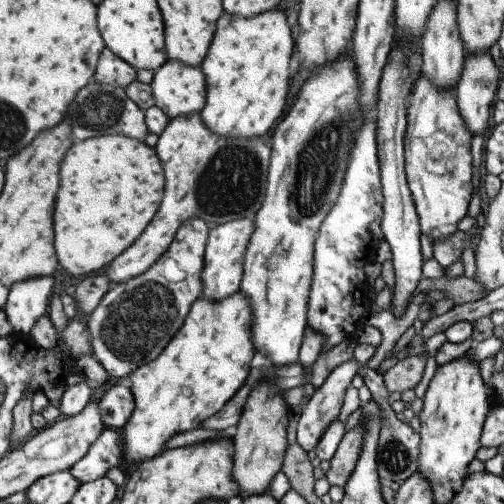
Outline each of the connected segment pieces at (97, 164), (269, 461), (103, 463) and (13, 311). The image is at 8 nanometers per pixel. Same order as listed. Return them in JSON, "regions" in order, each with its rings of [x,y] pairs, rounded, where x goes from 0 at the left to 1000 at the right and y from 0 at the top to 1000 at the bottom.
{"regions":[[[[242,268],[188,270],[149,282],[117,329],[117,377],[105,409],[105,488],[115,530],[137,548],[196,540],[288,456],[323,389],[323,337],[304,292]]],[[[520,754],[488,786],[470,843],[456,857],[458,944],[470,960],[470,980],[480,990],[510,984],[532,972],[542,946],[554,937],[567,897],[565,851],[573,808],[546,762]]],[[[206,851],[177,885],[169,905],[153,913],[133,937],[157,958],[204,946],[212,929],[224,929],[242,915],[240,871],[234,853]]],[[[103,548],[58,552],[18,571],[6,623],[28,665],[56,669],[65,643],[91,623],[105,558]]]]}

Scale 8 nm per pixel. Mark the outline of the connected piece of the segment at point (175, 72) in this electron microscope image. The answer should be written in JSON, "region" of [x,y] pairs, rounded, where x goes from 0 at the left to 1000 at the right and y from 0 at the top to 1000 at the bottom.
{"region":[[[331,119],[306,141],[298,175],[306,212],[323,222],[337,240],[351,230],[395,224],[407,208],[407,155],[397,131],[367,131],[351,119]]]}

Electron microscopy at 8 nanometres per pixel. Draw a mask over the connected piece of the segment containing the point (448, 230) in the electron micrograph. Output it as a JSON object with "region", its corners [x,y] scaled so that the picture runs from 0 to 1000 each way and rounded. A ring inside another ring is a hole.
{"region":[[[831,149],[817,171],[806,212],[806,254],[802,258],[800,300],[802,337],[815,397],[825,421],[831,460],[875,480],[903,464],[907,440],[925,429],[935,385],[935,306],[931,304],[935,266],[919,250],[899,194],[899,177],[873,181],[843,151]]]}

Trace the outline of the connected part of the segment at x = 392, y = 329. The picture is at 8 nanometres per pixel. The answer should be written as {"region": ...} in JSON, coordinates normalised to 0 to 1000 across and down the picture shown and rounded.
{"region":[[[831,579],[823,583],[808,607],[804,619],[796,627],[780,627],[774,617],[734,619],[730,627],[730,645],[752,655],[756,663],[756,679],[744,692],[740,706],[728,718],[728,730],[746,736],[748,726],[760,716],[760,710],[776,704],[782,685],[794,667],[812,651],[819,647],[819,637],[827,625],[827,611],[835,607],[843,581]]]}

